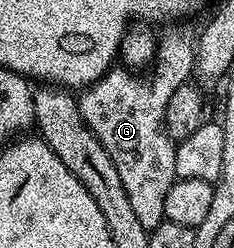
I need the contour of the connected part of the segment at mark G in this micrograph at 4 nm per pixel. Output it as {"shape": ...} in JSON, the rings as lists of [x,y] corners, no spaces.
{"shape":[[[182,27],[167,28],[170,30],[157,38],[157,57],[145,75],[125,67],[111,67],[96,84],[81,90],[78,97],[80,113],[86,125],[97,135],[100,143],[104,143],[104,151],[112,155],[112,163],[116,163],[116,171],[120,171],[120,179],[124,182],[124,191],[128,191],[128,200],[136,211],[136,219],[140,219],[140,223],[144,223],[144,227],[149,230],[166,220],[164,199],[168,199],[168,187],[172,187],[176,179],[176,145],[164,124],[166,108],[172,93],[187,84],[194,71],[195,30],[178,28]]]}

